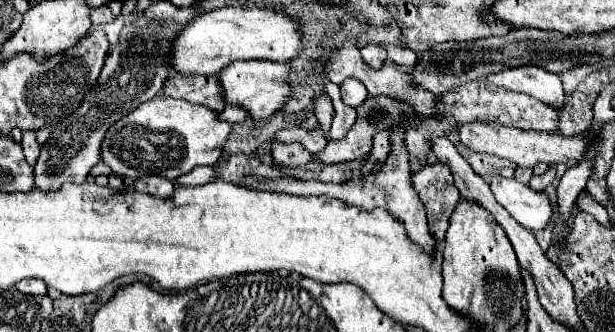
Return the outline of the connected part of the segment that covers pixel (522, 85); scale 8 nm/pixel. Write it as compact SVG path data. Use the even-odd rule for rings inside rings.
M524 65L524 67L490 73L486 77L486 81L490 81L492 85L498 85L498 87L516 91L516 93L526 93L548 105L560 107L564 101L564 89L560 85L558 75L548 73L546 69L540 69L534 65Z

